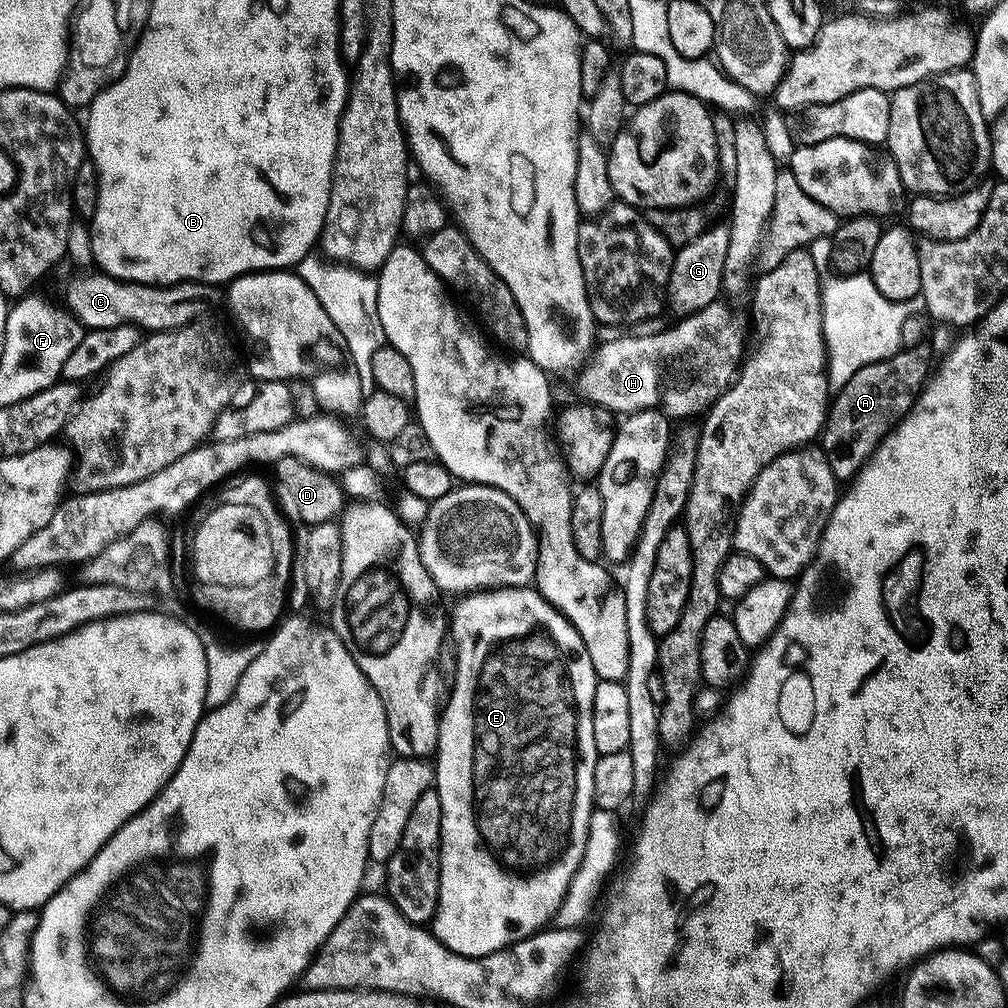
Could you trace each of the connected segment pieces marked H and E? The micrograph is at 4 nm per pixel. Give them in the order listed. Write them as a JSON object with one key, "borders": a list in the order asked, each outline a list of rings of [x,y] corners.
{"borders":[[[[714,303],[692,316],[677,319],[674,322],[676,324],[670,328],[663,327],[654,335],[629,334],[612,338],[600,346],[598,344],[576,380],[576,388],[581,395],[579,397],[598,408],[623,415],[658,405],[662,412],[672,418],[692,416],[695,412],[703,413],[727,391],[746,352],[746,316],[740,309],[730,306],[723,308],[722,304]]],[[[521,586],[518,588],[494,588],[491,590],[471,591],[461,595],[456,604],[456,609],[450,612],[450,640],[456,643],[456,681],[452,684],[452,697],[448,705],[443,705],[440,717],[440,733],[434,753],[434,787],[438,798],[442,802],[442,834],[440,835],[440,897],[436,914],[430,921],[431,931],[436,939],[440,940],[452,952],[463,956],[485,956],[491,952],[497,952],[509,945],[517,944],[518,941],[526,939],[532,933],[539,931],[560,908],[564,896],[568,893],[568,883],[574,878],[578,866],[582,862],[582,854],[586,850],[586,834],[590,826],[590,814],[594,811],[592,799],[594,798],[594,766],[596,765],[596,747],[594,746],[594,718],[592,707],[594,706],[594,690],[598,683],[598,677],[594,670],[594,662],[590,654],[586,654],[586,642],[584,637],[578,634],[578,630],[568,621],[567,615],[561,612],[557,605],[548,601],[543,591],[532,586]]]]}

